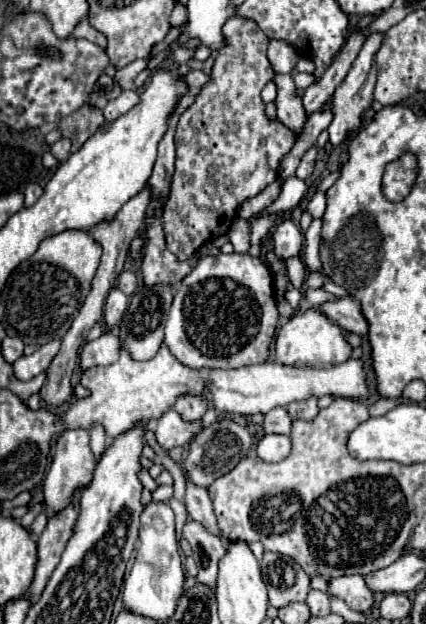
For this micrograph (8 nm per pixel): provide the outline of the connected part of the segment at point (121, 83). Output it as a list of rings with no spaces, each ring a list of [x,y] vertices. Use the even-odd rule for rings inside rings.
[[[138,59],[138,61],[134,61],[134,63],[130,63],[130,65],[122,67],[122,69],[118,69],[116,75],[114,75],[114,83],[118,87],[122,87],[122,89],[130,89],[132,83],[134,83],[134,77],[146,67],[146,63],[148,63],[148,59]]]

